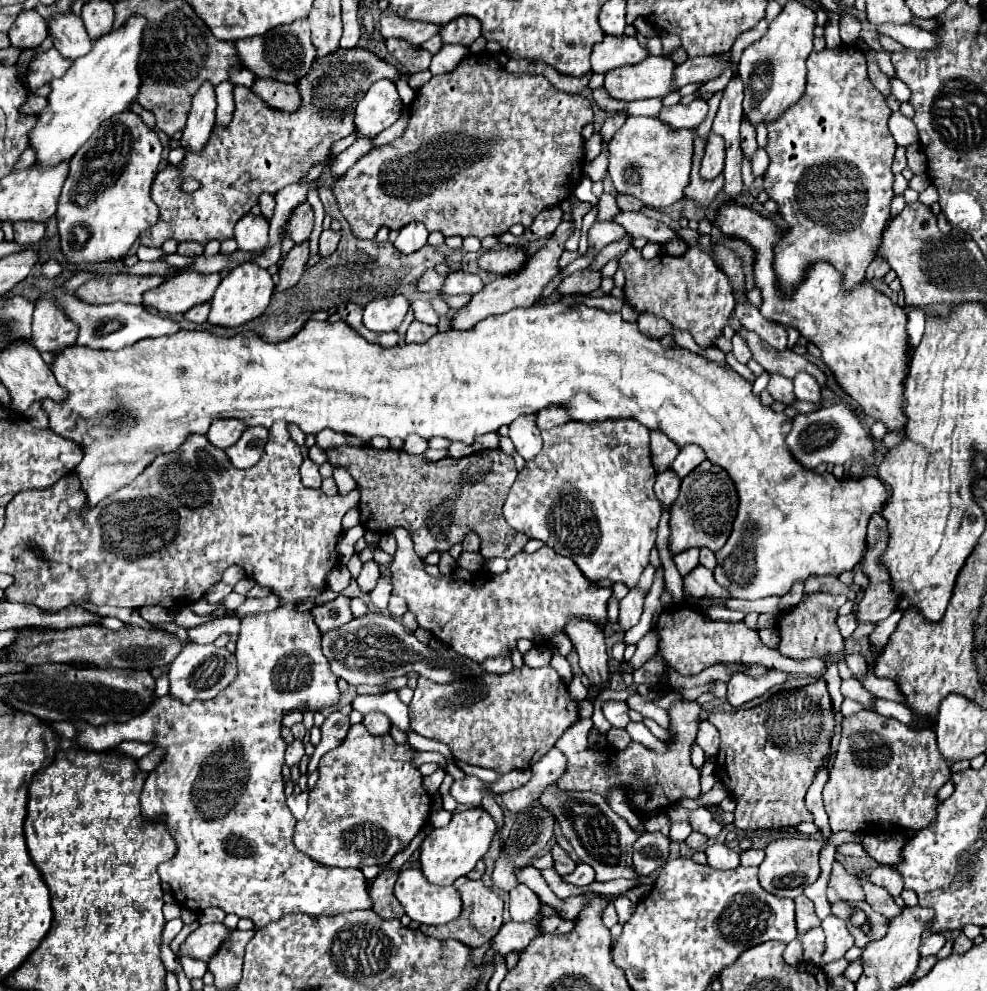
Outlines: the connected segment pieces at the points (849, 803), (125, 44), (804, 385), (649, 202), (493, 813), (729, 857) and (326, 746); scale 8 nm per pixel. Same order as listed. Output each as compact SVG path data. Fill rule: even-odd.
M871 710L845 716L831 776L823 790L831 830L923 830L935 820L935 808L939 804L935 794L949 778L949 764L939 756L931 728L915 730L895 718L877 716Z
M131 18L127 20L125 26L121 26L115 32L105 34L103 38L93 42L93 50L85 56L81 56L79 60L75 60L71 64L71 68L67 70L67 74L63 78L55 78L51 82L51 94L49 94L49 106L39 112L37 116L37 124L29 134L29 144L35 150L35 166L39 170L47 170L51 166L57 166L61 162L69 162L77 150L87 142L87 138L91 138L91 134L111 116L121 114L125 110L131 108L131 102L137 98L139 94L139 70L137 70L137 62L139 62L139 40L141 40L141 32L145 28L147 20L145 18Z
M799 372L795 378L793 378L793 384L795 384L795 396L799 400L807 400L807 402L817 402L821 404L821 396L819 396L819 390L821 386L817 386L817 380L807 374L807 372Z
M627 116L625 124L617 130L617 134L609 144L609 176L613 178L617 192L631 194L651 208L667 208L683 198L683 190L689 184L691 156L693 156L693 130L685 128L673 130L671 126L659 122L657 118Z
M487 796L485 800L483 800L483 808L489 812L489 816L495 820L495 824L497 824L497 832L503 828L503 810L501 810L501 806L495 802L495 796Z
M711 844L707 846L705 850L707 854L707 864L711 868L719 868L719 870L729 870L729 868L737 868L741 862L739 862L739 852L727 848L725 844Z
M333 712L329 714L329 718L325 720L325 724L321 726L321 732L323 732L323 738L319 742L319 746L314 749L313 758L310 759L308 764L307 776L317 768L321 756L333 748L337 748L343 738L347 736L347 730L349 730L349 716L345 716L343 712Z

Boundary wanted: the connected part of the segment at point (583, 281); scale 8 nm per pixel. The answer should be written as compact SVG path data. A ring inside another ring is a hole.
M581 270L573 272L559 284L557 291L560 295L572 295L576 293L590 293L599 288L601 284L601 272L597 270Z

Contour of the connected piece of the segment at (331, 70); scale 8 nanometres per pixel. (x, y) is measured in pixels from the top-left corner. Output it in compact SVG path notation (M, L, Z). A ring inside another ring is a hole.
M339 48L335 50L335 54L315 60L309 74L299 80L297 88L301 92L303 102L301 102L301 110L297 110L295 114L283 114L283 112L271 110L249 88L235 86L235 112L233 112L231 124L227 128L215 126L207 146L199 154L187 154L181 168L175 168L169 164L165 170L157 174L151 186L151 194L153 194L153 202L159 206L159 220L157 224L153 224L143 232L143 244L161 248L161 244L169 238L175 238L177 242L193 240L199 244L207 244L209 240L223 242L227 238L233 238L235 224L259 202L261 192L275 194L281 186L299 182L313 164L323 162L329 156L329 148L333 142L349 136L355 130L353 116L355 116L357 100L363 98L363 94L369 90L373 82L381 78L397 82L399 76L401 72L393 64L377 58L369 50ZM183 176L193 176L201 184L201 188L193 194L183 194L181 192Z

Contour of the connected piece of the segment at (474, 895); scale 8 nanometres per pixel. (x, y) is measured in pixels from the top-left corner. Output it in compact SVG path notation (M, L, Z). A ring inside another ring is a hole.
M459 878L455 880L455 888L459 890L461 898L463 898L463 914L455 920L449 922L445 926L421 926L421 932L439 940L447 940L447 938L455 938L471 948L479 948L481 944L489 942L497 932L499 926L503 924L503 898L489 886L485 886L483 880L469 880L469 878Z

